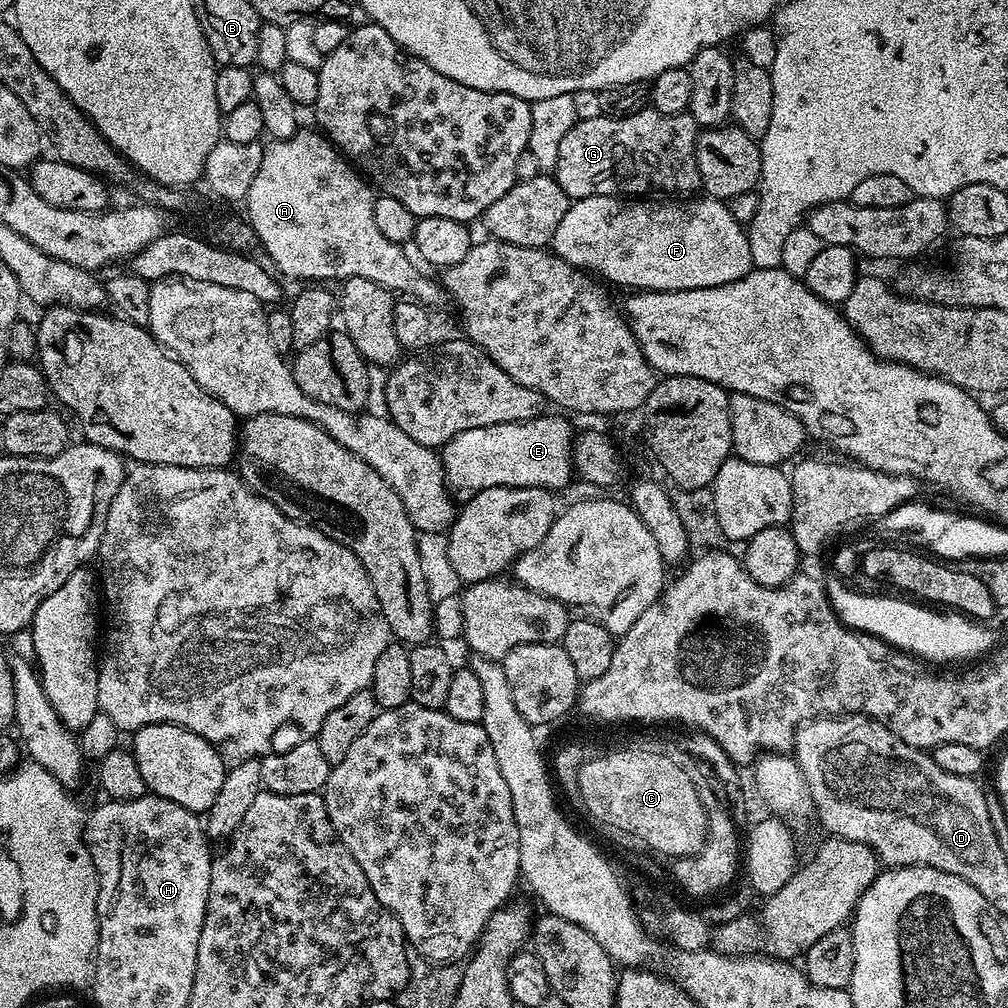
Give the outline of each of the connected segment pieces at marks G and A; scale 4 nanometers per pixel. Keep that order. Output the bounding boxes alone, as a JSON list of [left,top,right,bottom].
[[554,106,701,201],[246,130,438,306]]

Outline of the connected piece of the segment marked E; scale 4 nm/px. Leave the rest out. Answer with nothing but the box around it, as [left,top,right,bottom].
[442,414,574,494]

